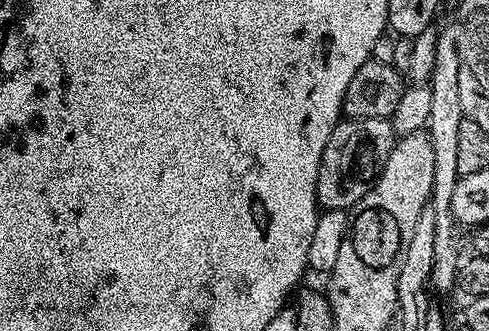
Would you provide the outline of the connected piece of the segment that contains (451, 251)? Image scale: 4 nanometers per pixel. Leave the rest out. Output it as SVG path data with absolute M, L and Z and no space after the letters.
M442 28L438 34L438 46L435 47L435 67L428 79L431 91L431 115L427 132L431 139L431 148L435 155L435 177L431 179L431 195L429 200L435 211L435 243L433 269L429 280L432 288L441 293L454 292L457 283L457 241L453 238L455 222L451 211L451 194L455 191L457 178L461 176L457 161L457 145L459 143L459 123L463 120L459 103L459 47L457 46L457 30Z

